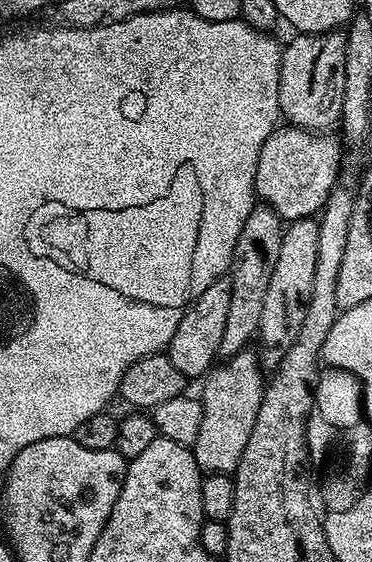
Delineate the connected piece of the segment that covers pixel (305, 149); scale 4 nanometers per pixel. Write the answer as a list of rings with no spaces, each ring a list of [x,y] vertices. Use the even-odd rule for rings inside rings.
[[[280,126],[262,142],[256,167],[256,195],[267,207],[273,208],[280,219],[291,222],[315,217],[328,201],[332,187],[339,181],[340,144],[332,134],[307,132],[305,128]],[[340,143],[340,144],[339,144]]]

